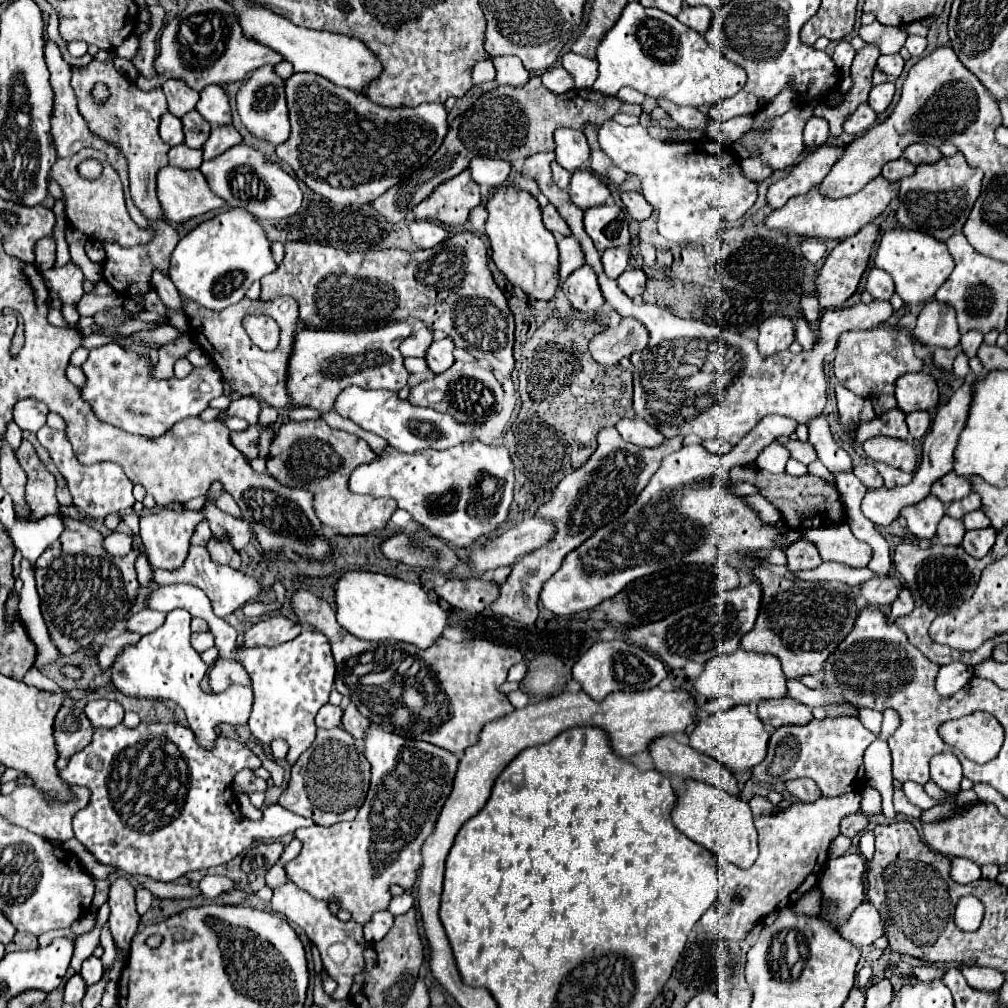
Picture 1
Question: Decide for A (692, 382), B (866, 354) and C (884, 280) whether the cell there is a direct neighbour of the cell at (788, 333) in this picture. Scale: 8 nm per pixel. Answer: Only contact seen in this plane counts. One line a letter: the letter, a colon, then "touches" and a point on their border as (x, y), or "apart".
A: touches (769, 355)
B: apart
C: apart

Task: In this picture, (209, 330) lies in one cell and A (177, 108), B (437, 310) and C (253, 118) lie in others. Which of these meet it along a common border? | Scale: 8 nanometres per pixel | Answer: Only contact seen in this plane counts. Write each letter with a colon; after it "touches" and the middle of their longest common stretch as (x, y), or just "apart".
A: apart
B: touches (282, 296)
C: apart

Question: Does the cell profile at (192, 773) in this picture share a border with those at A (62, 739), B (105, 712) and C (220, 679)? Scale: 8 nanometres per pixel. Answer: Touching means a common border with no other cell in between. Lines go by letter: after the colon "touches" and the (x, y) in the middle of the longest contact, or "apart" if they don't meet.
A: touches (84, 747)
B: touches (108, 727)
C: apart

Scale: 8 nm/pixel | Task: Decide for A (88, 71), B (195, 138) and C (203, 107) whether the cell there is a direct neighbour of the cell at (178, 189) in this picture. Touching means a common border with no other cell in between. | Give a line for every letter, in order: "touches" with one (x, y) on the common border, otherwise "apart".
A: touches (156, 192)
B: apart
C: apart

